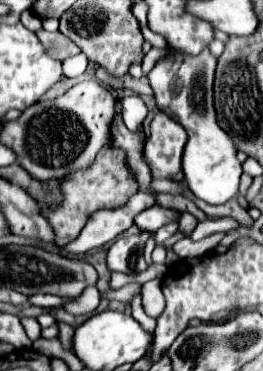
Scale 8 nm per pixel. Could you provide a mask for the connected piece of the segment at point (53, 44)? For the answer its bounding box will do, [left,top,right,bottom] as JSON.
[38,31,80,59]

